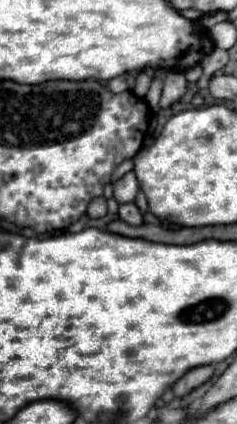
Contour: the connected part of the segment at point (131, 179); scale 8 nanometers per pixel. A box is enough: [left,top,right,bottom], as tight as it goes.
[114,171,138,203]

